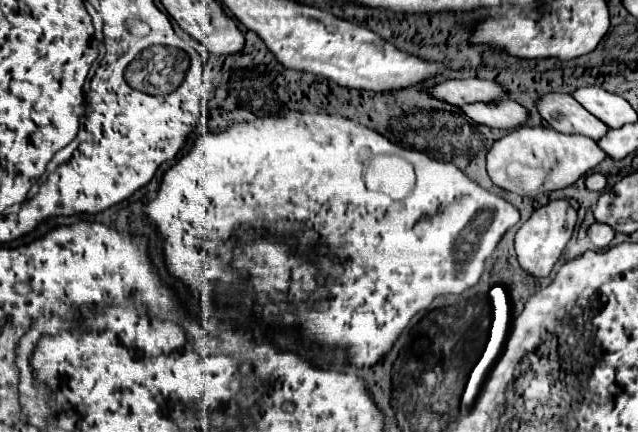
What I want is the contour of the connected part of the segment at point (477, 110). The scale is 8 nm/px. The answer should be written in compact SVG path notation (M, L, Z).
M493 100L487 104L475 102L461 106L461 110L465 110L465 114L477 124L489 128L501 128L501 130L517 128L527 120L527 110L515 100Z

